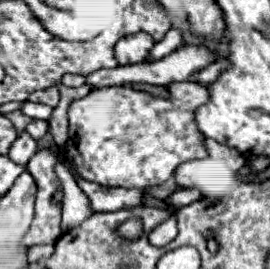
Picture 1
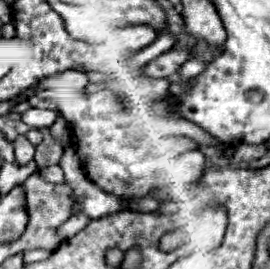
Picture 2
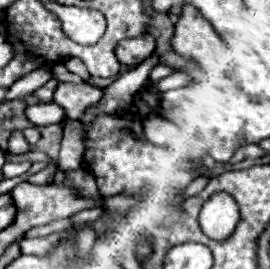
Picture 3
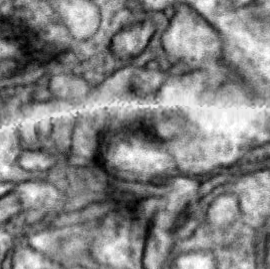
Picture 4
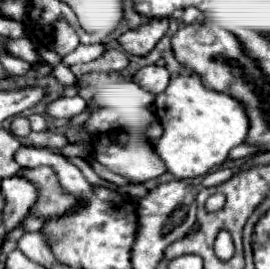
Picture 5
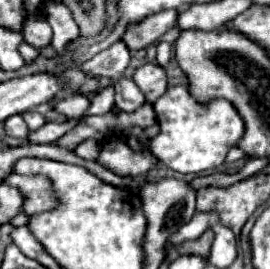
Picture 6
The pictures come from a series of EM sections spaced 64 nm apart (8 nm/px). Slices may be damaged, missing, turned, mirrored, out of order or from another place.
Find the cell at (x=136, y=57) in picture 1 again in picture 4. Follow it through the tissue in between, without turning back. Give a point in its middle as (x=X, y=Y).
(x=133, y=43)

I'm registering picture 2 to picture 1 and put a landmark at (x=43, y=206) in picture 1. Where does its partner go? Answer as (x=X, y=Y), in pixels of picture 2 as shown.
(x=42, y=217)

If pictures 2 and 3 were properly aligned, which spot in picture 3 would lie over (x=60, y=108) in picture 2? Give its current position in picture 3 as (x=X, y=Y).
(x=57, y=107)

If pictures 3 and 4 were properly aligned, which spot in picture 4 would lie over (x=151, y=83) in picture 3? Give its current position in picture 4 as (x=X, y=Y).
(x=146, y=79)

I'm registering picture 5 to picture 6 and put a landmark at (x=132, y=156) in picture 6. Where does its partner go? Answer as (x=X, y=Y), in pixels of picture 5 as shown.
(x=132, y=160)

